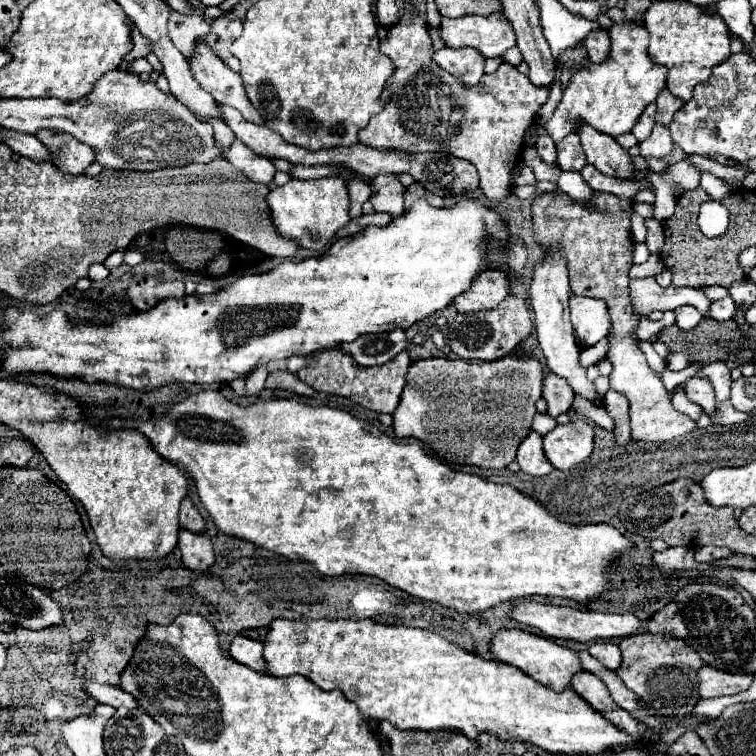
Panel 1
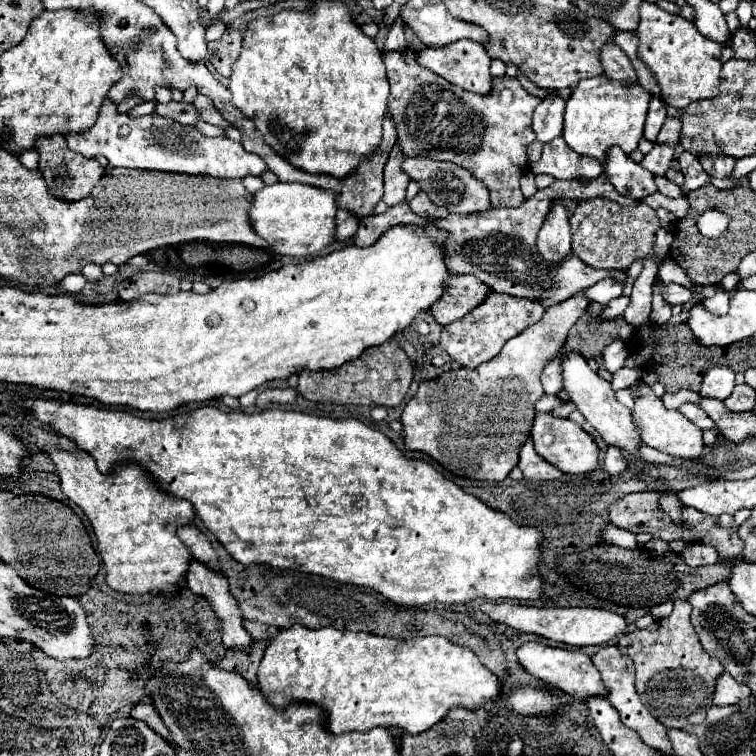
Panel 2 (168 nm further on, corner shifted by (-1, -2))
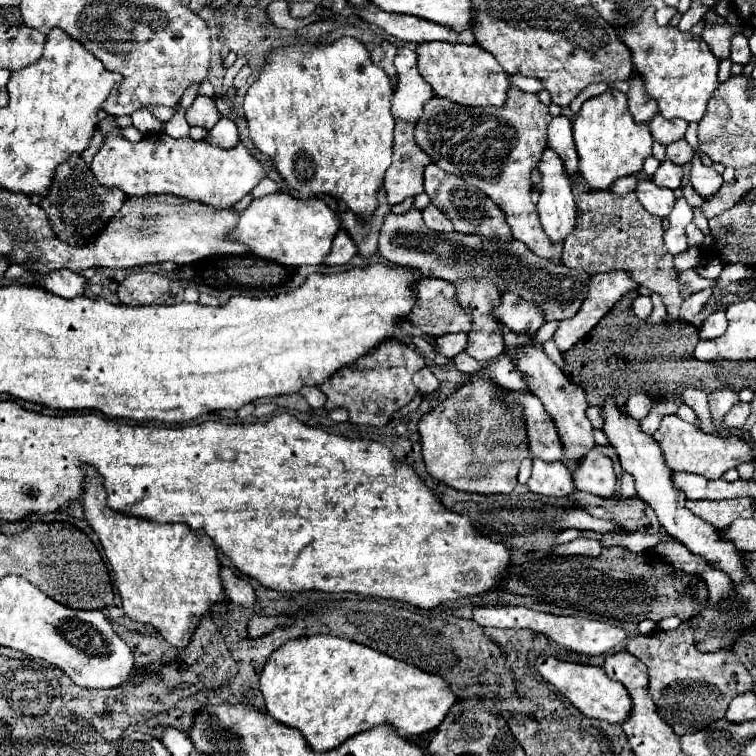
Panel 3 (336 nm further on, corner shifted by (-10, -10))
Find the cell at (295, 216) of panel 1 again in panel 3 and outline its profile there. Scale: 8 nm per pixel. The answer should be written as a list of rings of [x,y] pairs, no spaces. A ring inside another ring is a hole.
[[[275,192],[263,198],[255,198],[241,212],[241,218],[231,232],[231,238],[247,244],[255,256],[261,256],[265,260],[283,266],[303,266],[321,264],[323,258],[329,254],[337,232],[339,218],[321,198],[299,200],[285,192]]]

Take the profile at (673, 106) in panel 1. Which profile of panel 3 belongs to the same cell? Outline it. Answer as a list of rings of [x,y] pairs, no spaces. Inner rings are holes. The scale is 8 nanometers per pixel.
[[[681,138],[681,140],[671,142],[671,144],[667,146],[667,158],[669,158],[671,162],[683,166],[683,164],[691,162],[691,158],[693,158],[693,148],[689,146],[689,142],[687,142],[685,138]]]

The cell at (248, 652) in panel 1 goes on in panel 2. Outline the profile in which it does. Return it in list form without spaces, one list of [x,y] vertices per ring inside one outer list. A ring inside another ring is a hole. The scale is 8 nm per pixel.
[[[192,560],[186,574],[186,584],[196,596],[206,598],[214,614],[220,618],[222,644],[226,648],[246,648],[252,644],[252,638],[242,626],[238,602],[228,592],[228,580],[224,576],[214,574],[206,564],[198,564],[196,560]]]

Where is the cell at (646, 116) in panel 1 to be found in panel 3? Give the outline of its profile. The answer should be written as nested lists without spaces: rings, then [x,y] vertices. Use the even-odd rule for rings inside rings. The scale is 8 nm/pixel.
[[[657,113],[649,123],[649,128],[654,141],[667,146],[679,138],[685,136],[687,130],[687,122],[683,122],[681,118],[677,120],[667,120],[660,113]]]

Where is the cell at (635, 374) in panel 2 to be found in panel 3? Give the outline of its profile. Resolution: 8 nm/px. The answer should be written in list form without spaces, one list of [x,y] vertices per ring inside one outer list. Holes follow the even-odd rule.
[[[637,393],[628,398],[625,408],[629,415],[637,420],[642,420],[654,405],[655,401],[653,401],[649,396],[644,393]]]

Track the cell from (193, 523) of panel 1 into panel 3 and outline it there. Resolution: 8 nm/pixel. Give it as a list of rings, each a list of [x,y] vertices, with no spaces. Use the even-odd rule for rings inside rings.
[[[221,566],[221,582],[223,582],[223,588],[225,588],[225,594],[231,602],[235,604],[243,604],[243,606],[253,606],[255,602],[255,592],[253,588],[249,586],[249,582],[241,580],[231,568],[227,566]]]

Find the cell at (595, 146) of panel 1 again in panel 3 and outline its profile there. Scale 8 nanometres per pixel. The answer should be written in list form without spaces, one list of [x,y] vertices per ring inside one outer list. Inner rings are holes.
[[[649,178],[637,180],[635,196],[639,198],[639,202],[643,204],[643,208],[647,212],[651,212],[653,216],[659,216],[659,218],[667,218],[669,212],[673,210],[673,204],[675,204],[673,192],[667,188],[655,186],[655,182]]]

